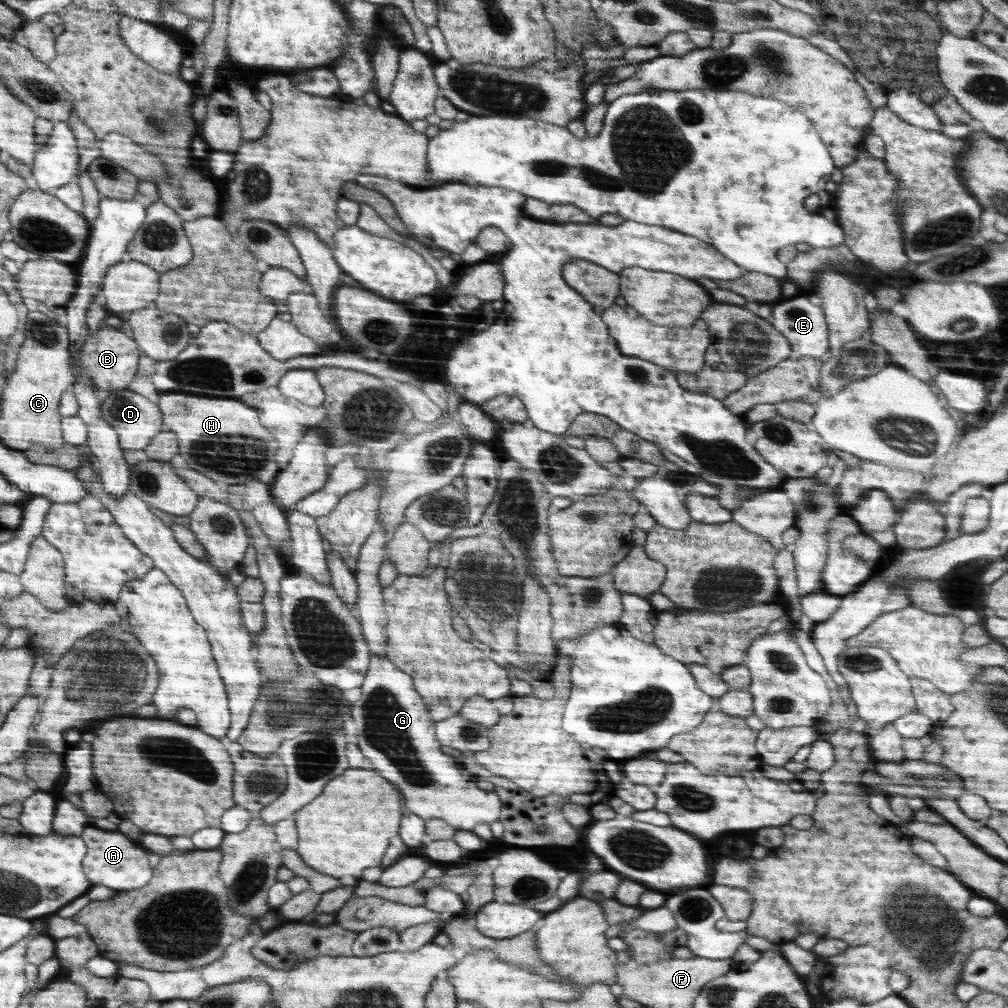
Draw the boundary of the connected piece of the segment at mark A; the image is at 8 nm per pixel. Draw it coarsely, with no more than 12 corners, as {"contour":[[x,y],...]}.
{"contour":[[91,824],[85,875],[92,884],[142,888],[146,850]]}

